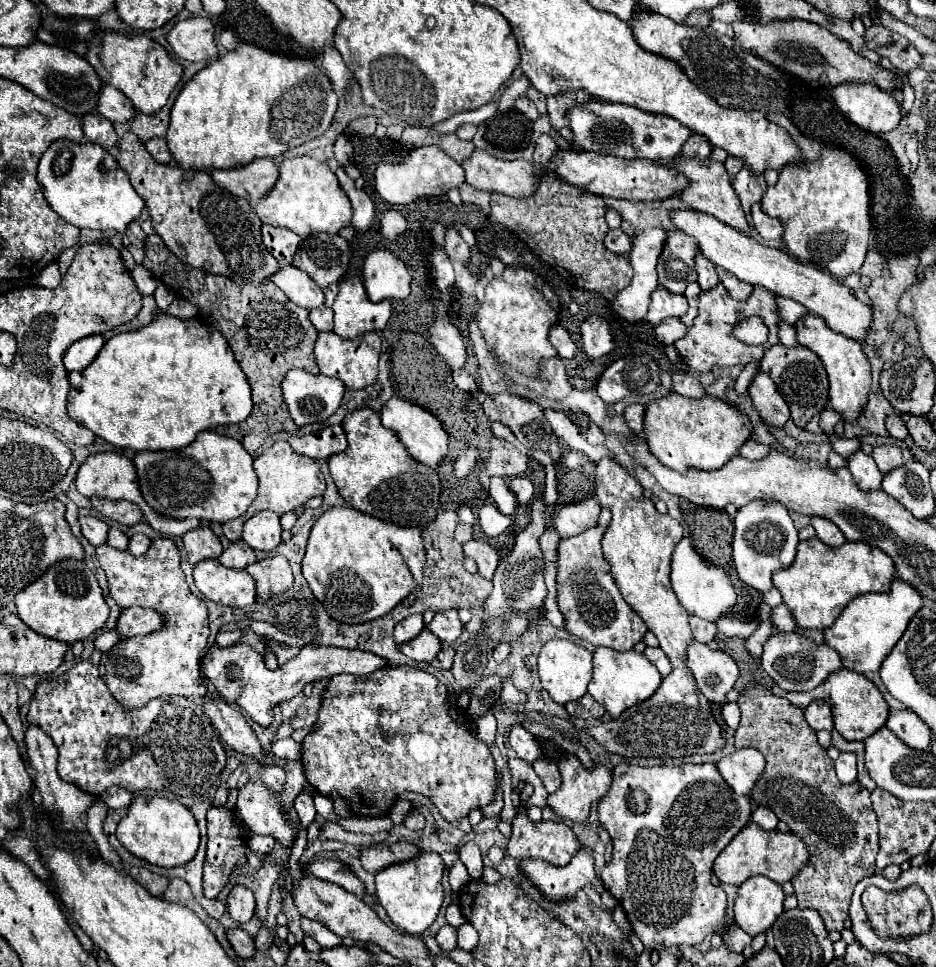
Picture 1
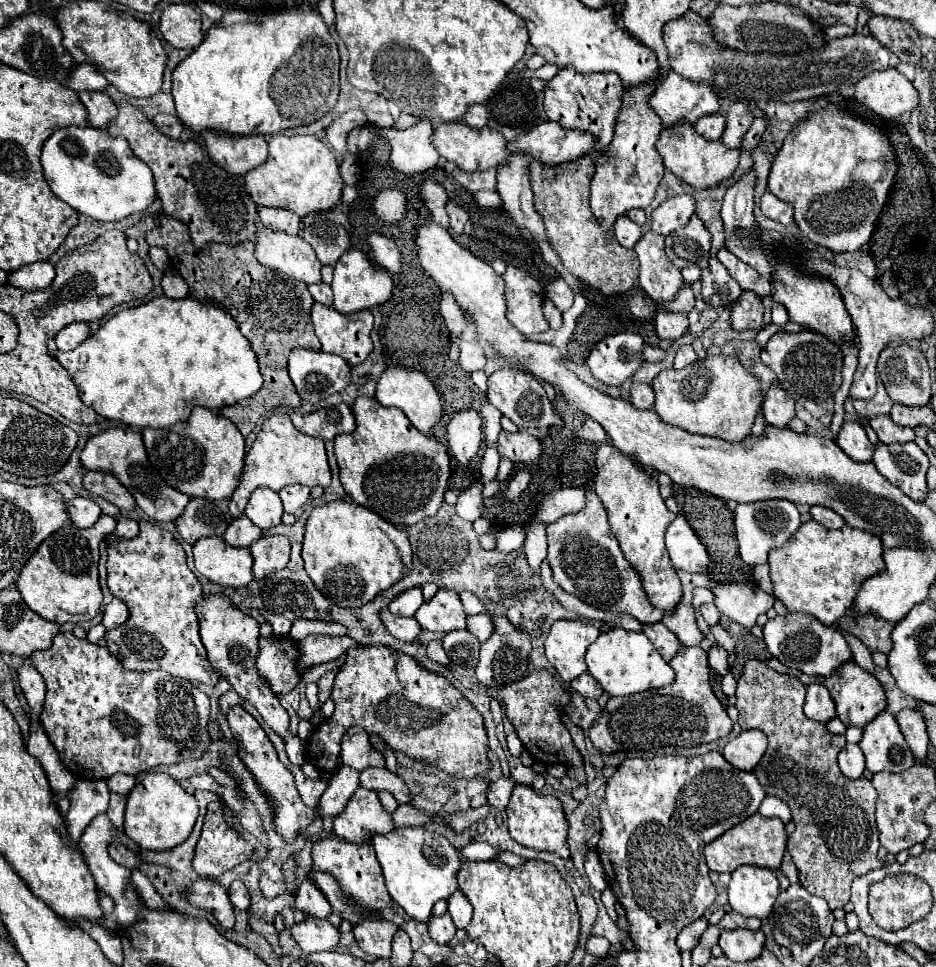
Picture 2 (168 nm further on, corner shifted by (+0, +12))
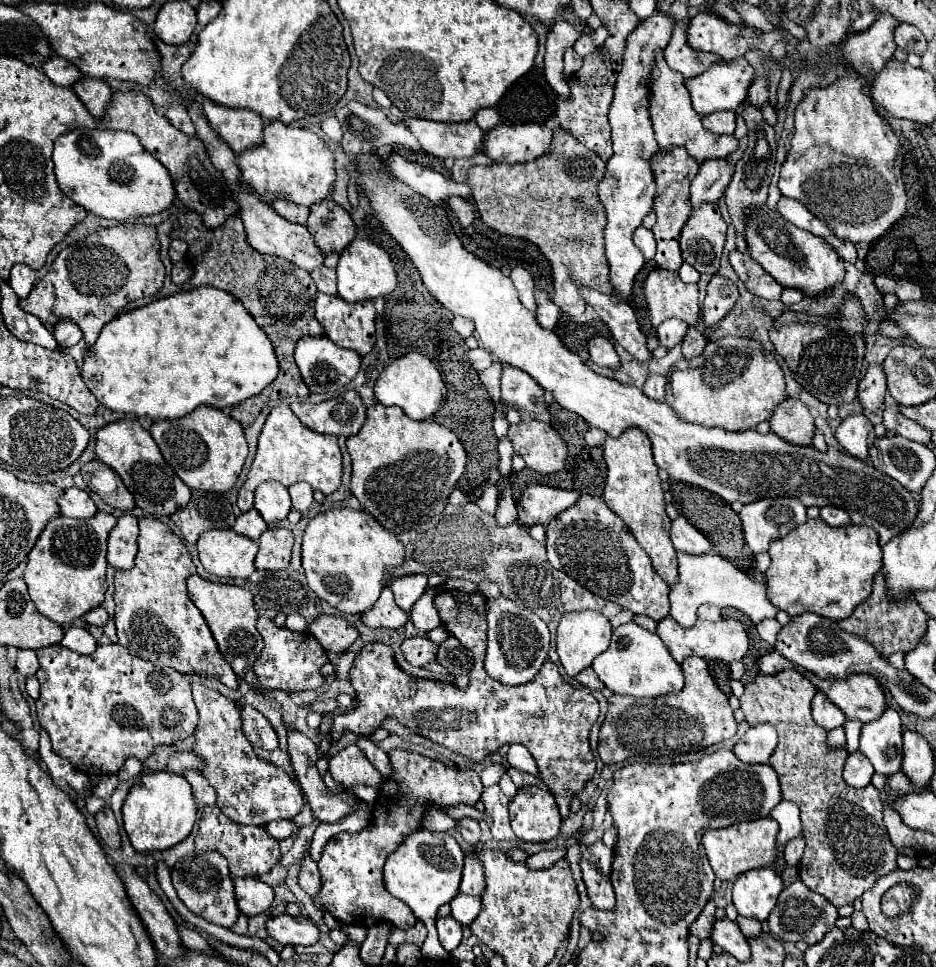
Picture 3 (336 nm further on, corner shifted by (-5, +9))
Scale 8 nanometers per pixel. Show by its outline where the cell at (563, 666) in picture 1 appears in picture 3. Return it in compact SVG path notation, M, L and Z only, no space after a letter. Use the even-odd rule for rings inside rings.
M597 611L565 613L557 627L557 655L569 677L575 677L583 669L591 667L593 659L603 653L611 643L611 623Z

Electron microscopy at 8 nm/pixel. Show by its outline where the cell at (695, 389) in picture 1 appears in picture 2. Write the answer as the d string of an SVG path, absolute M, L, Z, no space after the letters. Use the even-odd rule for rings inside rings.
M682 344L682 346L678 348L678 352L676 352L674 368L676 368L676 370L680 370L680 368L684 368L684 366L688 366L688 364L696 362L696 360L698 360L698 356L696 356L694 348L692 348L690 344Z

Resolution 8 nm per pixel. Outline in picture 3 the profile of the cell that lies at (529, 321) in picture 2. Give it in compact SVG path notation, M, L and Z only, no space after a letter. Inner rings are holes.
M515 267L509 277L511 277L513 285L515 285L517 291L519 291L519 301L523 303L523 307L529 309L531 313L535 313L535 311L537 311L537 303L535 303L535 297L533 297L535 285L533 285L531 275L529 275L523 267Z

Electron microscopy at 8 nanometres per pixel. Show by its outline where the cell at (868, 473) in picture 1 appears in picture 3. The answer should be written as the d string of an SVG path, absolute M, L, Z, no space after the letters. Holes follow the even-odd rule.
M849 415L835 431L837 443L847 451L851 457L869 459L869 449L875 443L873 423L865 415Z

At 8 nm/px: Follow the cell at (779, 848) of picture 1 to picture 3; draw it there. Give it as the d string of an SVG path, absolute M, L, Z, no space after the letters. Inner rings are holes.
M763 817L763 819L731 825L727 829L719 829L719 831L705 831L701 841L703 841L707 859L715 871L715 875L721 881L727 881L727 879L735 879L739 873L745 873L751 869L773 867L773 863L777 865L777 833L779 833L777 821L773 821L771 817Z

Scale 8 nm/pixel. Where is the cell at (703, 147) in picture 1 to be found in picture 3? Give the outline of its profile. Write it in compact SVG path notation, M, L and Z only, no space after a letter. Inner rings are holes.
M719 111L713 115L703 117L703 127L717 135L733 135L735 131L735 113L733 111Z

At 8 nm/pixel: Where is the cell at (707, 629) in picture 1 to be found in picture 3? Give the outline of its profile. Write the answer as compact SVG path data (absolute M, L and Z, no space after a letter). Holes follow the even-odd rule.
M701 605L699 607L699 617L707 619L707 621L719 621L721 619L721 611L715 605Z

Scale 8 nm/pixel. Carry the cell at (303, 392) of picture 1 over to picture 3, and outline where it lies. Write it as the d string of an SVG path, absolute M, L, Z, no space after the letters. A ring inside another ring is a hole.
M305 337L295 347L295 363L311 393L331 393L331 391L339 391L347 383L351 383L351 379L359 371L361 357L353 351L337 347L327 337Z

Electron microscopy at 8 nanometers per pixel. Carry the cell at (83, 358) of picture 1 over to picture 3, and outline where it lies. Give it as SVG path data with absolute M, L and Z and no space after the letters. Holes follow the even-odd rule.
M69 321L55 323L55 327L53 327L53 335L55 335L57 343L59 343L63 349L69 349L69 347L77 345L77 343L83 339L81 329L79 329L75 323L69 323Z

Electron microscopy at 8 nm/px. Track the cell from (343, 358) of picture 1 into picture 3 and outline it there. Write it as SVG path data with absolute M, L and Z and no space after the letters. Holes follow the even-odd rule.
M317 293L315 315L317 315L317 321L325 329L325 335L337 347L351 349L351 351L359 353L361 357L367 355L373 349L373 345L375 345L375 307L373 307L373 301L353 303L353 307L349 307L349 303L345 303L341 297L331 297L331 295L325 295L325 293Z

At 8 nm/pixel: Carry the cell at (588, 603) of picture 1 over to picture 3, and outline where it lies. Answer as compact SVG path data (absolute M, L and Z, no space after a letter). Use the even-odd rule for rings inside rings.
M584 494L577 505L553 519L547 527L545 547L549 563L555 569L565 571L595 595L601 595L631 613L647 615L653 621L661 621L669 615L669 587L653 571L649 555L635 545L625 523L605 505L601 497Z

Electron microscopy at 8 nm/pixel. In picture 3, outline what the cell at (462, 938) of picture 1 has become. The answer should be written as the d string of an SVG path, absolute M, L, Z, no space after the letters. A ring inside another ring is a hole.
M455 895L451 901L451 915L465 927L471 925L477 915L481 911L481 899L479 897L471 897L471 895Z

